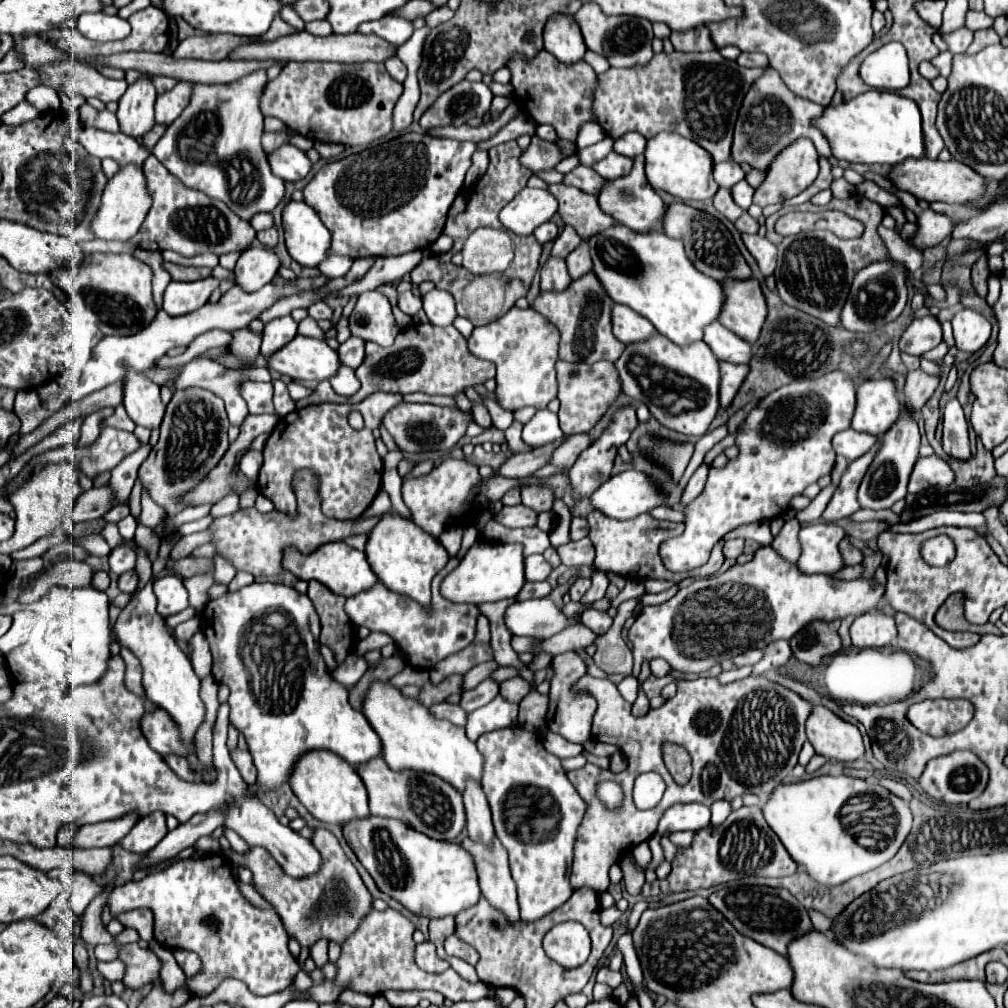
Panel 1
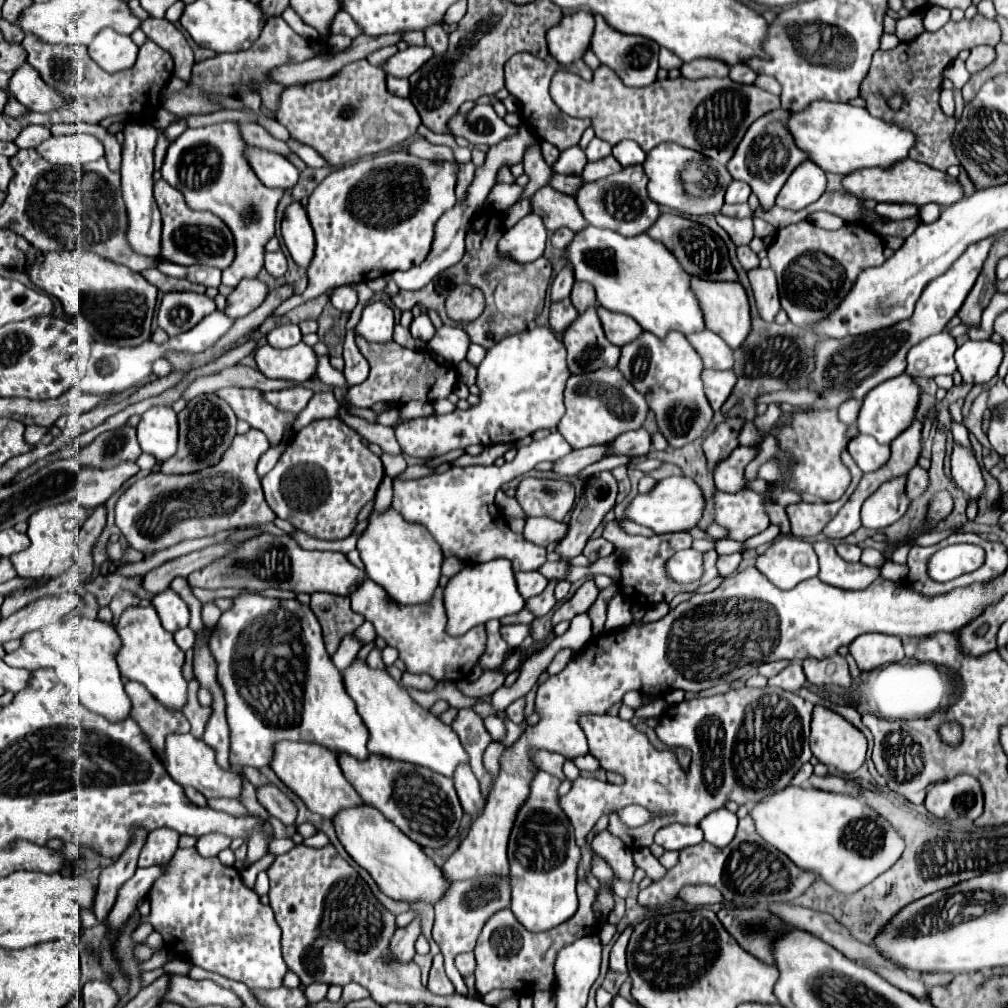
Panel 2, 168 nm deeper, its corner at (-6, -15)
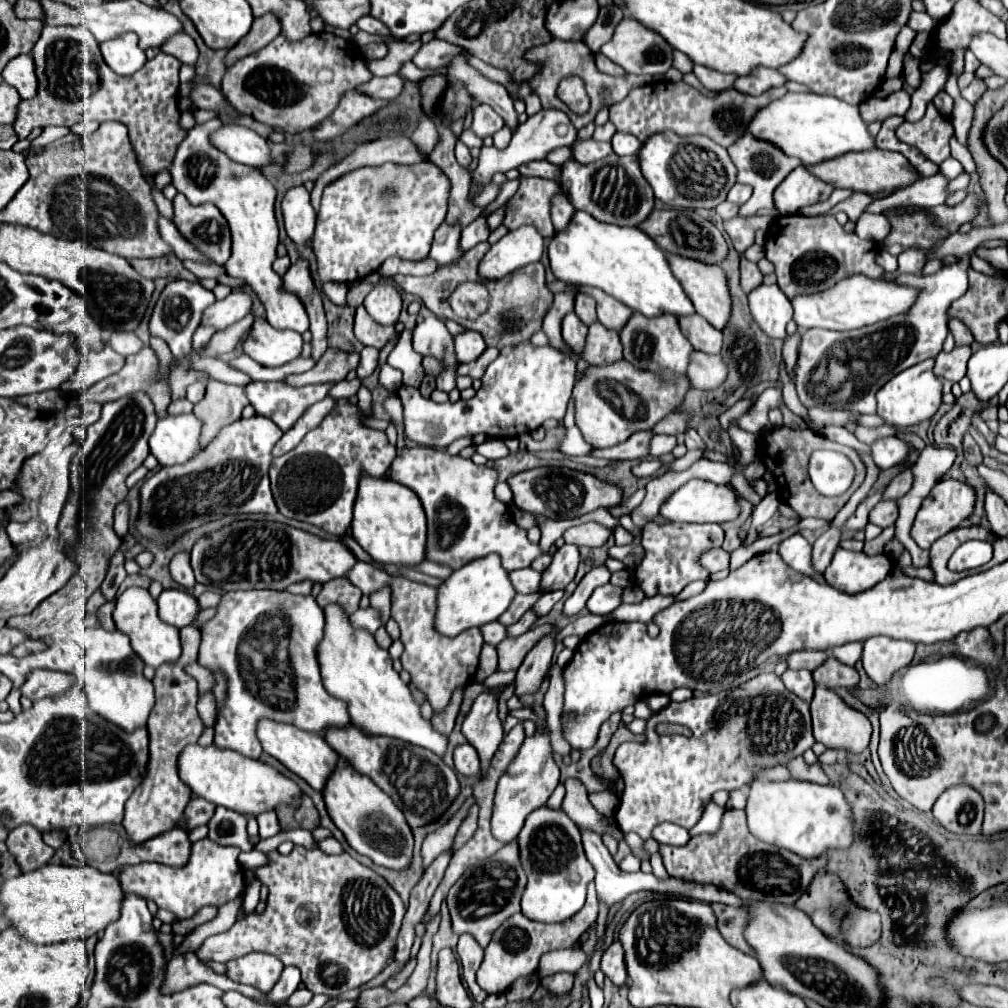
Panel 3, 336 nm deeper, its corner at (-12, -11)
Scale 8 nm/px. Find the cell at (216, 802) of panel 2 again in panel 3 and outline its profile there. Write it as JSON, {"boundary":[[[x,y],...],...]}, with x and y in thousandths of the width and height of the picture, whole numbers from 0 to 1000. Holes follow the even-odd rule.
{"boundary":[[[293,839],[287,849],[279,849],[277,845],[269,845],[267,849],[273,849],[271,855],[253,863],[255,871],[267,881],[265,901],[259,907],[251,905],[245,911],[235,913],[227,925],[205,931],[203,937],[195,942],[197,952],[223,956],[225,952],[239,950],[247,944],[267,944],[283,958],[295,958],[305,982],[311,986],[322,986],[326,990],[332,990],[370,972],[380,962],[386,946],[394,937],[394,927],[402,909],[402,897],[396,887],[382,875],[382,871],[356,857],[346,847],[324,849],[318,843],[303,843]]]}

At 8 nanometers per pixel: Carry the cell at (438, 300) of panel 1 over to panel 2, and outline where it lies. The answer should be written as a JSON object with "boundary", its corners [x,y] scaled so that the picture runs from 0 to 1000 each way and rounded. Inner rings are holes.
{"boundary":[[[439,321],[432,333],[424,339],[424,345],[428,351],[434,353],[434,357],[441,361],[455,361],[465,345],[465,333],[457,323],[443,323]]]}

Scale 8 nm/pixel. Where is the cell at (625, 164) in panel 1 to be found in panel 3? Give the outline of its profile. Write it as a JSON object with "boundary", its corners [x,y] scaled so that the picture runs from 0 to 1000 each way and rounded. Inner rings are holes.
{"boundary":[[[588,137],[568,141],[566,149],[568,149],[568,157],[574,159],[576,163],[584,163],[586,159],[596,159],[598,155],[602,155],[602,153],[608,151],[604,141],[592,141]]]}

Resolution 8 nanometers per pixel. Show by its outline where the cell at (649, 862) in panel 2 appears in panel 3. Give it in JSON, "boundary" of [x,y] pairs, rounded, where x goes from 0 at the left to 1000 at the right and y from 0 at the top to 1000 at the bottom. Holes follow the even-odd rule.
{"boundary":[[[622,825],[622,827],[618,827],[620,829],[620,835],[624,837],[624,841],[626,841],[626,845],[634,851],[634,853],[644,853],[644,849],[640,847],[640,843],[636,843],[636,839],[638,839],[638,833],[634,831],[634,829],[630,829],[630,825]]]}

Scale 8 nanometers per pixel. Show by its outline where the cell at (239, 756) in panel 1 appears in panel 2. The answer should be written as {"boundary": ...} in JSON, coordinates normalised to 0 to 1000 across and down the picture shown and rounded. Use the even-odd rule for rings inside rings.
{"boundary":[[[263,778],[255,782],[255,794],[257,798],[273,812],[277,812],[281,817],[291,817],[295,810],[293,798],[271,778]]]}

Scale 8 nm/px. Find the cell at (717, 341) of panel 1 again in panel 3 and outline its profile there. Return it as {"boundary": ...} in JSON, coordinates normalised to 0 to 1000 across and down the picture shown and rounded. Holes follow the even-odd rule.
{"boundary":[[[693,312],[686,313],[672,313],[674,325],[680,335],[684,335],[686,343],[689,347],[701,349],[701,351],[713,351],[715,349],[715,329],[707,325],[701,317],[693,315]]]}

